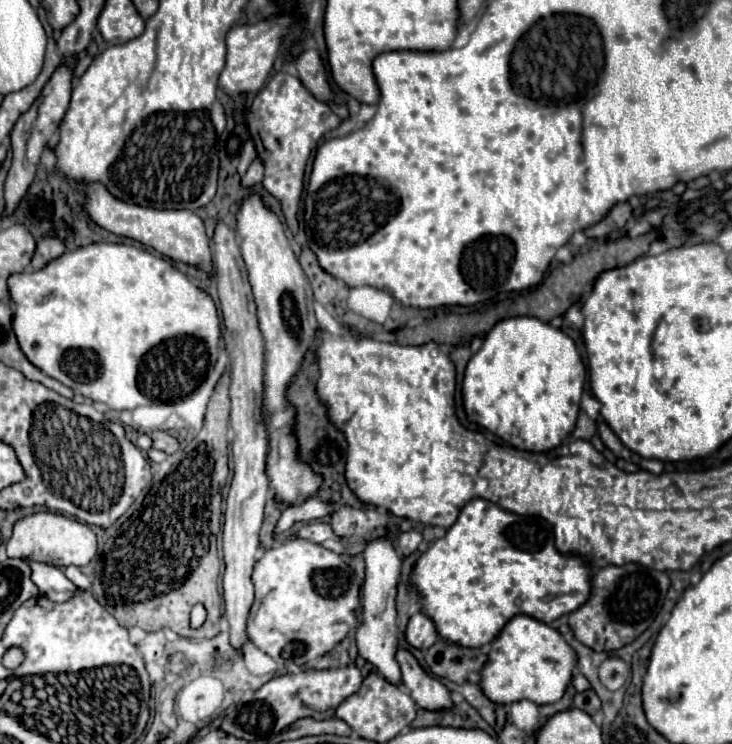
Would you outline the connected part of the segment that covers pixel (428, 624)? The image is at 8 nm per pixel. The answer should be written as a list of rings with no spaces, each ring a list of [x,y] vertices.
[[[419,612],[419,614],[411,616],[407,630],[405,630],[405,638],[413,648],[427,650],[427,648],[431,648],[431,644],[435,644],[437,632],[435,632],[433,622],[423,612]]]

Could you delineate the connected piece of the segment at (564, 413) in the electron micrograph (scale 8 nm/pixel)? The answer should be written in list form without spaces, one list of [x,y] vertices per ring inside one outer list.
[[[507,318],[493,326],[463,376],[467,420],[493,432],[509,446],[547,452],[575,428],[585,384],[585,366],[571,336],[537,318]]]

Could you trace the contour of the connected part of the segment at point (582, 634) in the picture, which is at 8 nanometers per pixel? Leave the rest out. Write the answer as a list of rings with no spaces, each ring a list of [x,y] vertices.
[[[627,564],[627,568],[625,566],[599,568],[591,576],[589,600],[569,614],[569,626],[575,632],[575,638],[595,652],[619,650],[649,628],[657,612],[661,610],[667,590],[669,590],[669,576],[665,572],[645,568],[641,564]]]

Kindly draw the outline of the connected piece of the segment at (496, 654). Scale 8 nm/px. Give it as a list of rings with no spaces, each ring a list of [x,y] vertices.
[[[517,614],[493,640],[479,686],[483,694],[495,704],[513,704],[525,698],[537,706],[553,704],[561,700],[567,684],[571,682],[575,664],[575,652],[557,630],[531,616]]]

